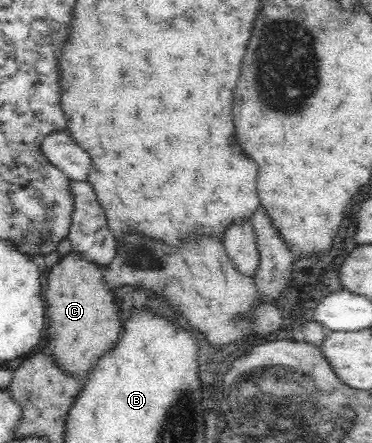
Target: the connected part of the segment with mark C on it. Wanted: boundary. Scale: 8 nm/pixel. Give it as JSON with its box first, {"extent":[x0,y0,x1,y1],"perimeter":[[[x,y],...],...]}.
{"extent":[45,250,122,379],"perimeter":[[[72,250],[49,270],[45,290],[46,317],[49,319],[45,351],[54,356],[64,371],[85,379],[94,363],[118,341],[122,327],[120,307],[114,301],[114,291],[104,281],[106,265],[94,263]]]}

